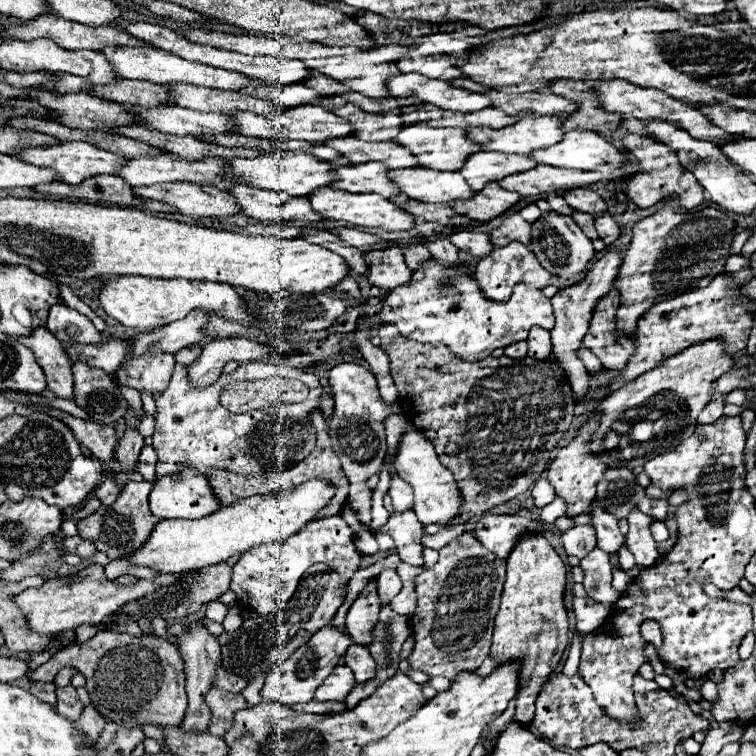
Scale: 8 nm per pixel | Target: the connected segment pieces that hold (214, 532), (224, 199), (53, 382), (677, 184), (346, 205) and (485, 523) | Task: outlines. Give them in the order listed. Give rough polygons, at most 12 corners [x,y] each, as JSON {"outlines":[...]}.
{"outlines":[[[327,481],[163,519],[129,565],[183,573],[283,543],[333,497]],[[157,183],[133,187],[143,199],[191,217],[239,213],[215,185]],[[49,329],[19,337],[55,397],[73,399],[71,359]],[[625,136],[641,170],[623,179],[625,195],[645,209],[671,197],[683,209],[705,201],[695,175],[651,137]],[[333,187],[309,195],[325,219],[405,231],[413,217],[381,195]],[[485,513],[473,535],[505,559],[521,533],[539,523],[521,515]]]}

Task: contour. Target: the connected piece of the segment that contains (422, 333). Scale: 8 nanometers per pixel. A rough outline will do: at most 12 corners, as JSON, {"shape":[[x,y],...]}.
{"shape":[[433,257],[383,297],[373,325],[469,363],[549,329],[519,283],[491,301],[469,263]]}

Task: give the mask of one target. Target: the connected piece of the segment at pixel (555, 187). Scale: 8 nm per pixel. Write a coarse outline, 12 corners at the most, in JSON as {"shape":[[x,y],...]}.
{"shape":[[537,165],[497,183],[523,197],[563,193],[599,173]]}

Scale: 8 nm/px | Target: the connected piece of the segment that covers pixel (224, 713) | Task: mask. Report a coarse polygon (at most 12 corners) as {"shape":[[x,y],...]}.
{"shape":[[223,689],[207,693],[213,713],[209,733],[221,737],[235,711],[245,709],[243,695]]}

